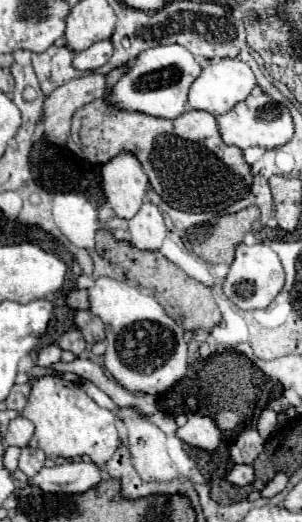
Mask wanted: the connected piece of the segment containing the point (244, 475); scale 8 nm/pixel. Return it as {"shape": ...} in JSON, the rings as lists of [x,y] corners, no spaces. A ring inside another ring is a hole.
{"shape":[[[234,466],[226,478],[234,486],[248,486],[254,482],[254,468],[252,466]]]}

